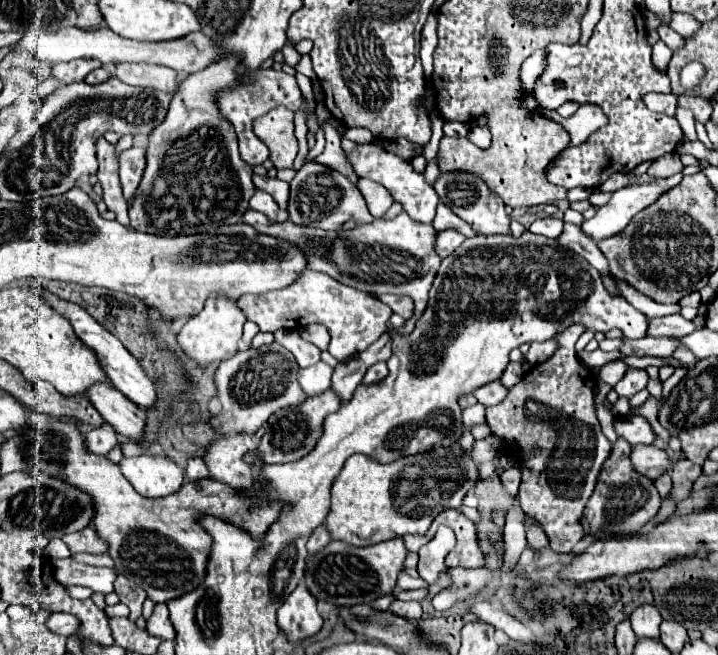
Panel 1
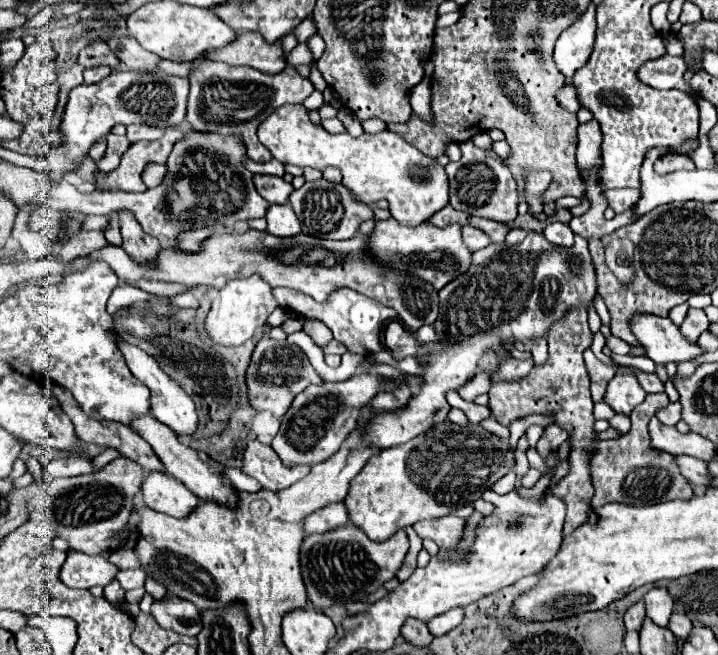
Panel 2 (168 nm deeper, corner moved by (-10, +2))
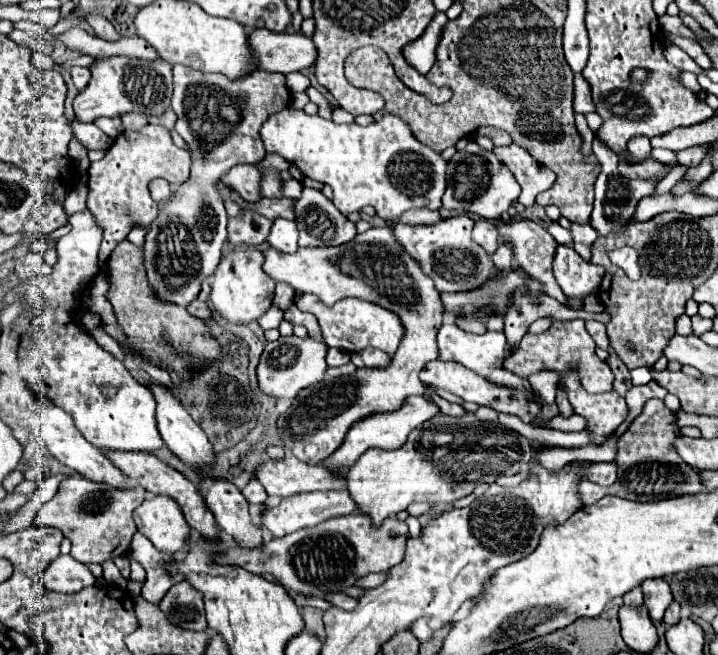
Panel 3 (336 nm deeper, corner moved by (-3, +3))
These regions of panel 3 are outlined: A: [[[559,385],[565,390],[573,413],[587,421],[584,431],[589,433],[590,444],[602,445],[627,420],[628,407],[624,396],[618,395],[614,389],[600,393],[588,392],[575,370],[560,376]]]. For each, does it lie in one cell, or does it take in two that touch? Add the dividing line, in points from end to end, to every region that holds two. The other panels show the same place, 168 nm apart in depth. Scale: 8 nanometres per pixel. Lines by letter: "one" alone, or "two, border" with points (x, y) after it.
A: one

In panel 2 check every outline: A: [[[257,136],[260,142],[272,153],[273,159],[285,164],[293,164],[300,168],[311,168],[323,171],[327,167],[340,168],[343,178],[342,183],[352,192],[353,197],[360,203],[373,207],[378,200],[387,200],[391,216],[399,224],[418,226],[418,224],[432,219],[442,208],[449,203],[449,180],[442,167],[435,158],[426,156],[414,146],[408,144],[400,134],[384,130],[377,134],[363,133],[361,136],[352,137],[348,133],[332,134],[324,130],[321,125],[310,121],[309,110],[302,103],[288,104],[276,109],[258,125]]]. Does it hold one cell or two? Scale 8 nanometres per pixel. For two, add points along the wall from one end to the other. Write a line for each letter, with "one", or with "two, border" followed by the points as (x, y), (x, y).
A: one

